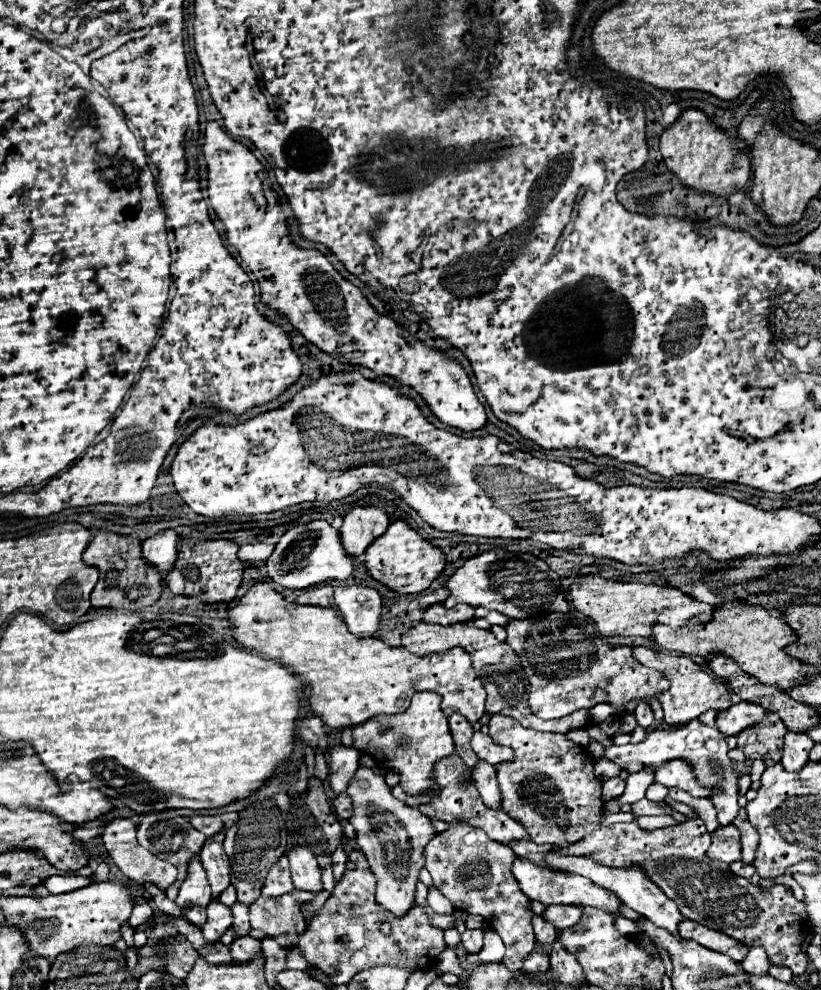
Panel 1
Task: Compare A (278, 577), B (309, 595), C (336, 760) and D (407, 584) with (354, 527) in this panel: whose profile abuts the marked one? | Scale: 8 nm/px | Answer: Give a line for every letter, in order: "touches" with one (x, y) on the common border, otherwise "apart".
A: touches (343, 547)
B: apart
C: apart
D: touches (375, 539)

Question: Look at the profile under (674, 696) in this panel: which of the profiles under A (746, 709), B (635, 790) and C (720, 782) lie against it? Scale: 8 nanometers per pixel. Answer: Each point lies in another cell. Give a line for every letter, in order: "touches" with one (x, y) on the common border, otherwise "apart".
A: touches (726, 708)
B: apart
C: touches (681, 725)

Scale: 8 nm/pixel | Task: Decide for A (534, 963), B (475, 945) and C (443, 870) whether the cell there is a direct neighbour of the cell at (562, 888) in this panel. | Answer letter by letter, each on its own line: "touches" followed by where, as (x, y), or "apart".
A: apart
B: apart
C: touches (517, 881)

